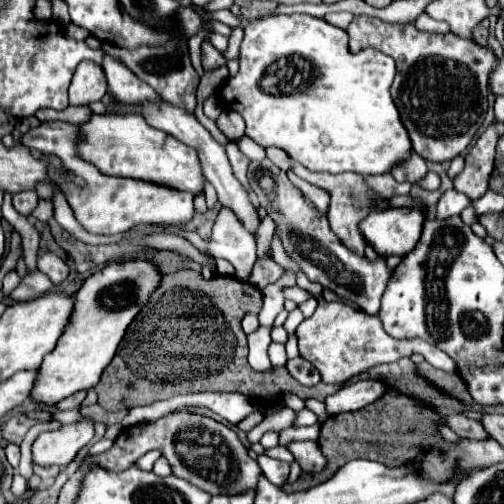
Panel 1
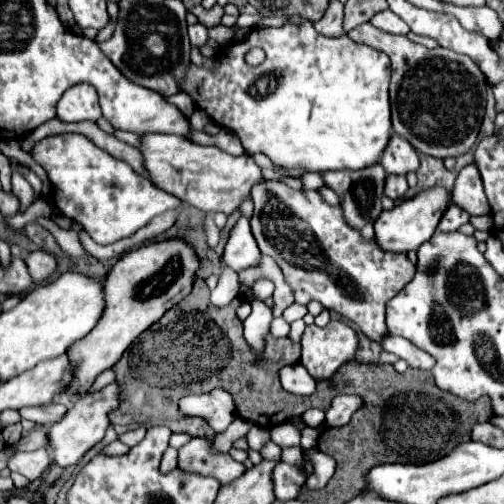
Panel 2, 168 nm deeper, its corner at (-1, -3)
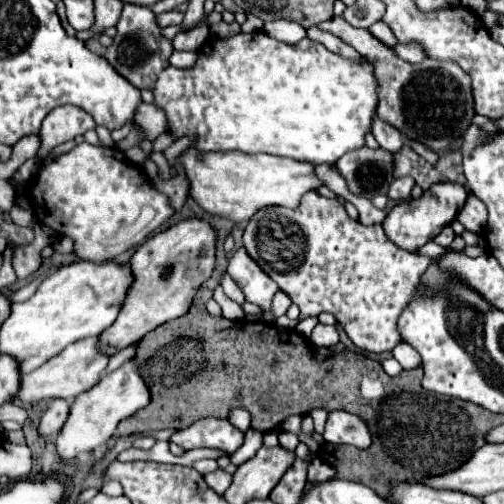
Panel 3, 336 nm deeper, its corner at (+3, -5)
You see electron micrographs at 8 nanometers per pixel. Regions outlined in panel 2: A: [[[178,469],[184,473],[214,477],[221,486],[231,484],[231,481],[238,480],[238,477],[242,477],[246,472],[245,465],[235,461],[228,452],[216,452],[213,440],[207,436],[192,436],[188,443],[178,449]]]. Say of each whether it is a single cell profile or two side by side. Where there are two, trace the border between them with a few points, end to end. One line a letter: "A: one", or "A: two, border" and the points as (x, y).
A: one

